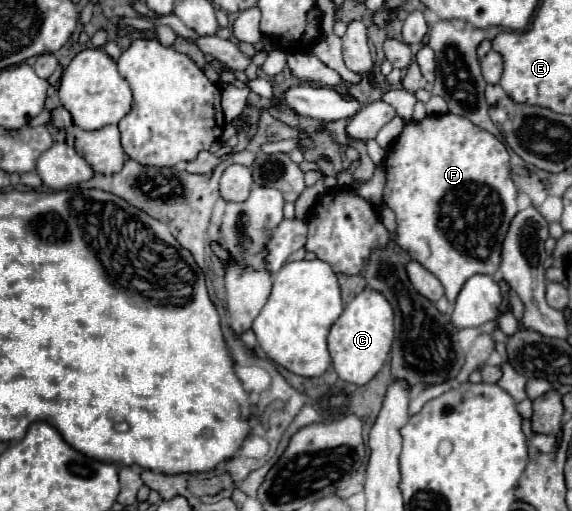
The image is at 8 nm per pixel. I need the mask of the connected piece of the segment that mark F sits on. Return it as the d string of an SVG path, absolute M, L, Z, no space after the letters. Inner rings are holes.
M440 114L426 116L420 122L408 122L398 142L388 152L386 162L384 202L394 210L398 224L398 246L404 248L412 260L430 270L444 286L446 298L454 304L462 284L472 274L496 274L500 264L502 240L516 206L516 186L510 176L510 156L502 140L478 128L466 116Z

